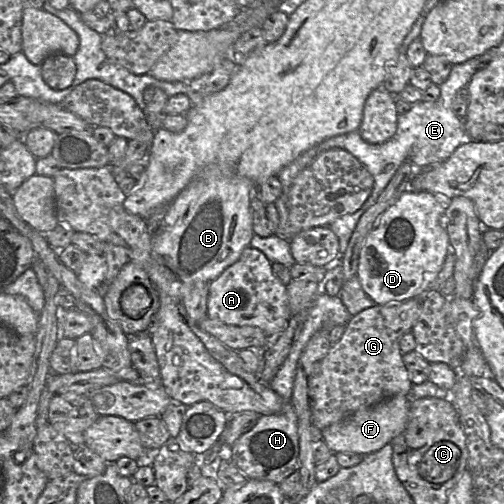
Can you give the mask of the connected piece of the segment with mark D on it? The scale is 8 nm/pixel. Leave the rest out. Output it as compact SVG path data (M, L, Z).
M408 189L379 219L359 256L356 277L376 305L389 305L419 296L442 270L450 250L444 226L447 201L428 191Z

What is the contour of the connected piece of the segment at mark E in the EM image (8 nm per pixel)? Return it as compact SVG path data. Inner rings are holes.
M472 58L462 64L453 65L448 79L440 85L441 93L439 99L432 103L419 102L413 105L406 114L398 116L397 131L387 142L377 145L370 144L362 139L359 131L354 131L322 141L301 153L295 160L285 166L277 175L282 186L282 192L275 201L279 215L279 225L275 235L288 241L292 238L287 202L294 178L321 153L330 149L340 148L355 156L368 169L374 179L372 193L365 204L357 212L344 215L328 226L338 237L340 256L343 256L360 217L376 204L380 195L405 161L410 161L417 170L424 170L444 162L459 146L471 141L466 131L464 120L458 118L453 112L453 99L460 89L468 86L473 75L477 72L477 64L478 59Z

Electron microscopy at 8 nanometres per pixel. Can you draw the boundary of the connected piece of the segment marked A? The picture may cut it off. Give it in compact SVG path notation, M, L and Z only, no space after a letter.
M247 247L235 263L209 283L207 316L227 325L257 327L274 338L286 329L292 317L287 287L274 275L270 260L261 251Z

